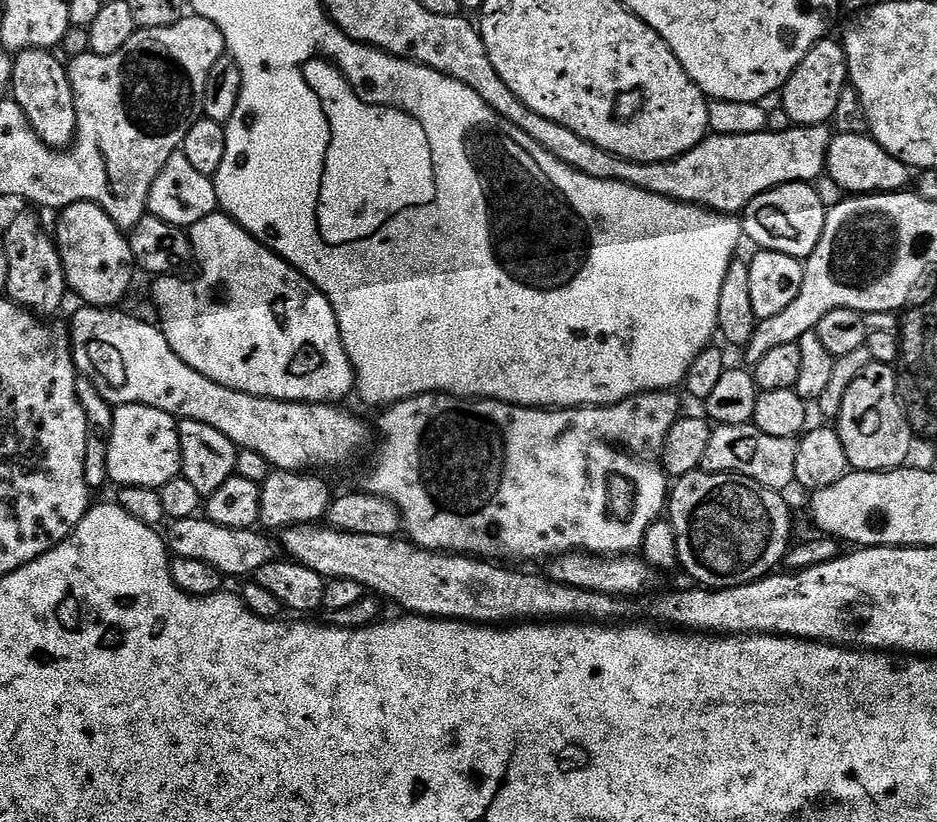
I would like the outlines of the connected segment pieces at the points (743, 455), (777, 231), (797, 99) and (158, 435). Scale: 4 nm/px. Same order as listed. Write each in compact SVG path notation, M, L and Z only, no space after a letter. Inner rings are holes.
M754 424L742 426L717 425L719 432L724 432L724 438L728 440L728 448L720 448L720 468L710 463L702 470L712 475L732 476L750 479L759 487L764 486L767 491L784 492L785 489L795 483L797 470L797 450L799 443L794 439L772 438L757 430ZM724 464L732 464L732 468L724 468Z
M811 183L783 184L750 202L742 213L742 232L765 252L792 256L801 262L807 261L818 246L824 229L826 204L820 201Z
M832 38L820 40L802 58L794 74L788 79L782 89L784 96L784 112L793 120L793 125L801 129L819 128L827 125L828 119L840 108L840 99L844 96L844 88L849 87L848 67L844 57L843 43L832 41Z
M122 404L112 416L112 433L108 436L106 476L120 488L154 488L159 490L180 471L180 426L177 417L166 410L141 404Z

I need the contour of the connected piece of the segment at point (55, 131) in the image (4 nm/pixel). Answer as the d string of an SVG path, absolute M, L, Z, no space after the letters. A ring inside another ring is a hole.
M27 48L12 61L10 96L26 114L30 126L41 141L52 148L64 148L76 137L76 107L72 83L63 63L55 60L53 53L39 48Z

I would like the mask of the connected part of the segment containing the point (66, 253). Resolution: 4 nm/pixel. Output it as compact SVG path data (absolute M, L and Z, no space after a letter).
M79 200L59 209L54 220L56 246L64 264L64 278L69 289L81 296L85 305L115 309L132 288L132 245L129 237L94 202Z

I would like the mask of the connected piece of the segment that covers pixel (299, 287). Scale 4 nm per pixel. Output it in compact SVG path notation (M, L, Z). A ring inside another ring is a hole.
M217 210L211 212L202 222L198 222L190 230L190 241L200 253L200 260L204 260L204 280L200 284L180 284L175 282L175 277L171 274L161 276L155 281L152 288L152 300L156 303L156 312L160 315L158 327L164 333L166 342L198 374L210 378L227 388L233 388L236 392L245 392L251 396L261 396L264 400L291 400L293 402L307 402L310 404L323 404L327 402L340 402L343 396L353 395L356 386L356 372L352 369L350 358L346 354L346 346L342 346L342 334L338 330L338 322L334 318L334 310L330 302L320 293L317 288L313 288L311 282L304 278L304 275L296 268L290 267L281 256L277 256L256 239L247 230L225 216L223 212Z

